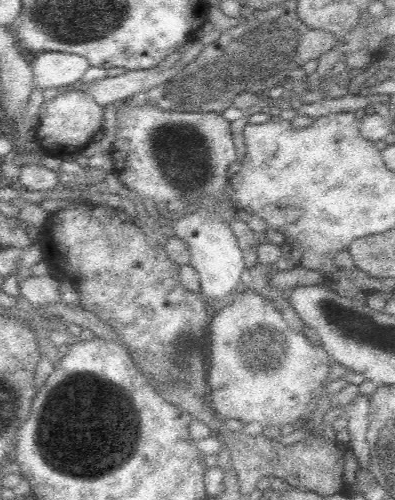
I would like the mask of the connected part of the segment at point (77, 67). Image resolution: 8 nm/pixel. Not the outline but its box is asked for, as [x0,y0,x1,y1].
[33,52,90,91]

